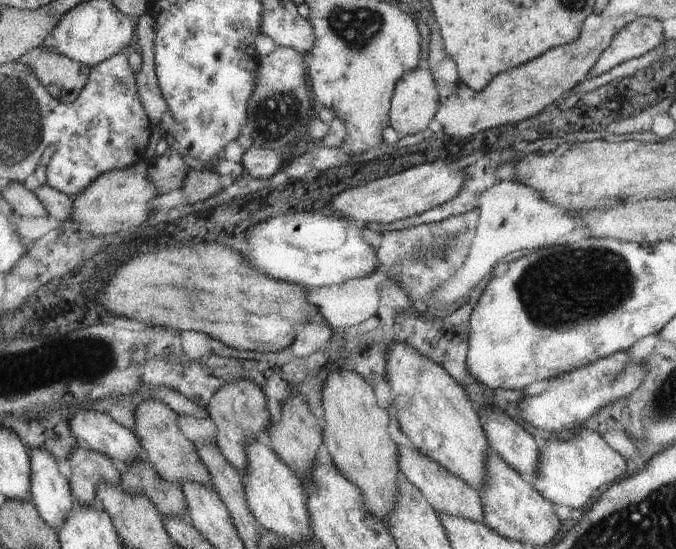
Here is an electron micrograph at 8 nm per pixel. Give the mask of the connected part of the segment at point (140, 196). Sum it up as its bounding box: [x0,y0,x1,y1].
[71,159,160,237]

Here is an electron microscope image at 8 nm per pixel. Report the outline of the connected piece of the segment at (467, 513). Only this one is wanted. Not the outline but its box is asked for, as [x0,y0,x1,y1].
[397,443,484,522]

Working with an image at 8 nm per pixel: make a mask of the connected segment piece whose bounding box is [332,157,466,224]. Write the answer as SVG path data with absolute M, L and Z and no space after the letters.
M441 157L433 163L424 163L404 171L384 176L358 187L347 189L332 200L332 210L336 216L348 221L372 223L390 223L402 218L412 218L430 208L436 208L457 196L464 184L466 174L462 170L449 168L451 159Z

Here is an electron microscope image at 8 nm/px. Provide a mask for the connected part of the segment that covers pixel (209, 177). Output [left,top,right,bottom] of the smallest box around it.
[180,168,223,205]

